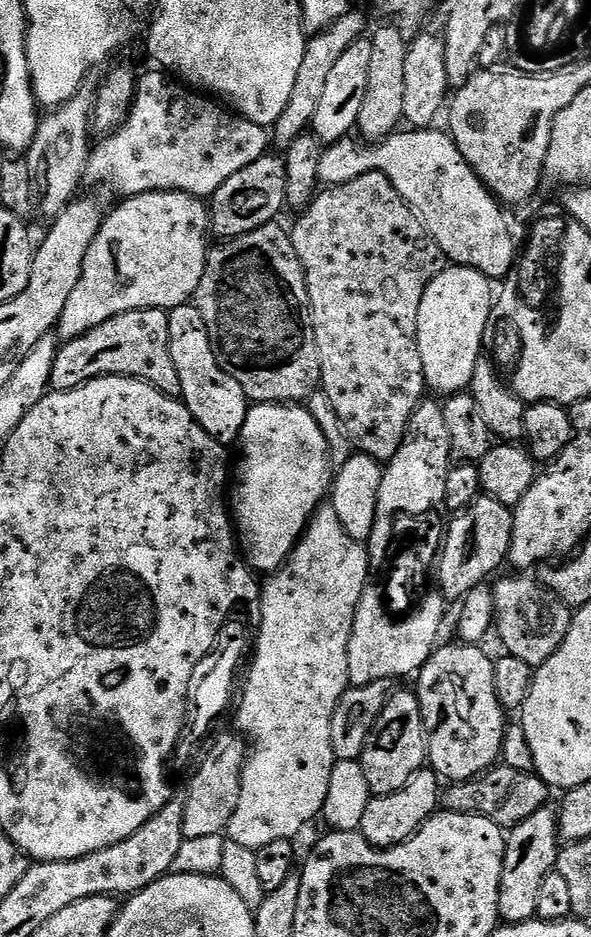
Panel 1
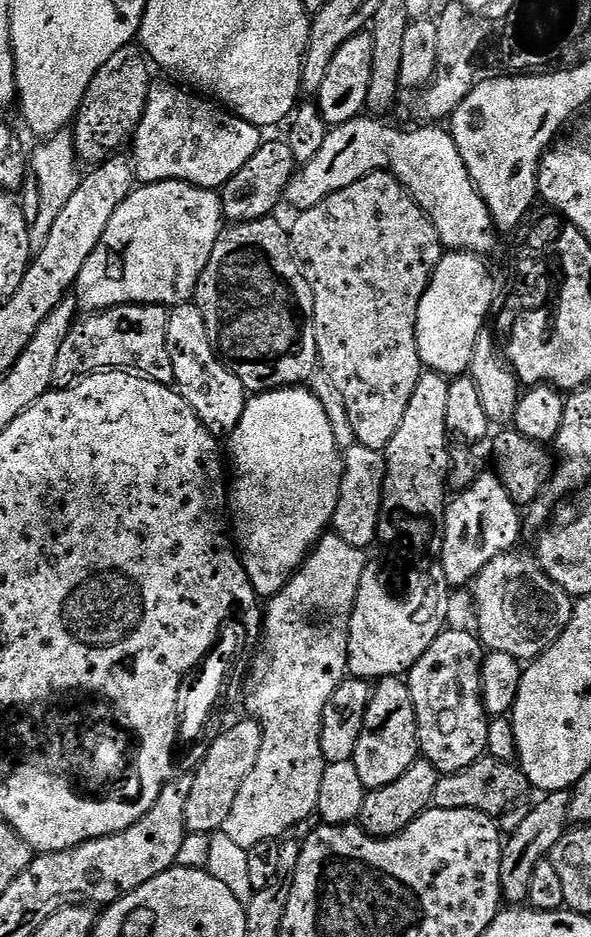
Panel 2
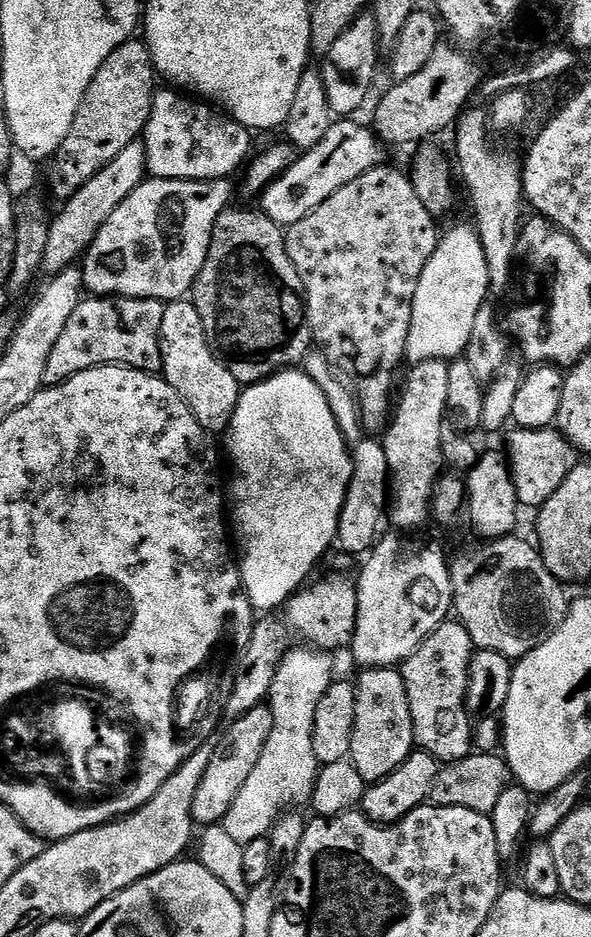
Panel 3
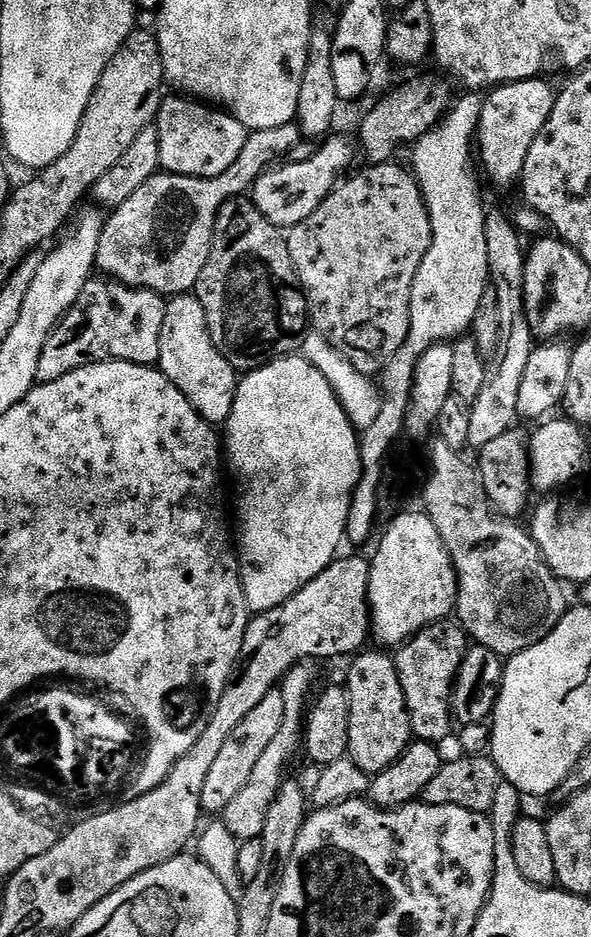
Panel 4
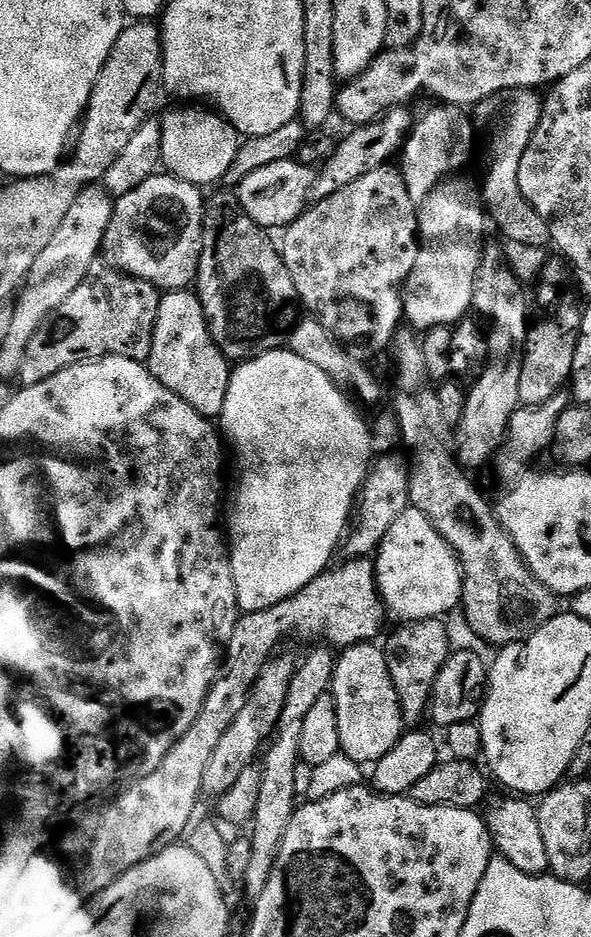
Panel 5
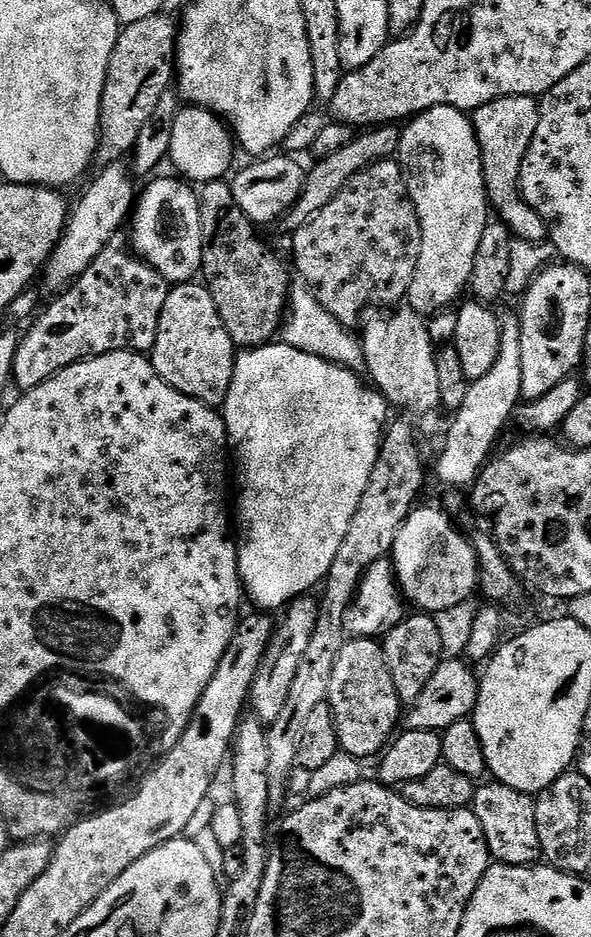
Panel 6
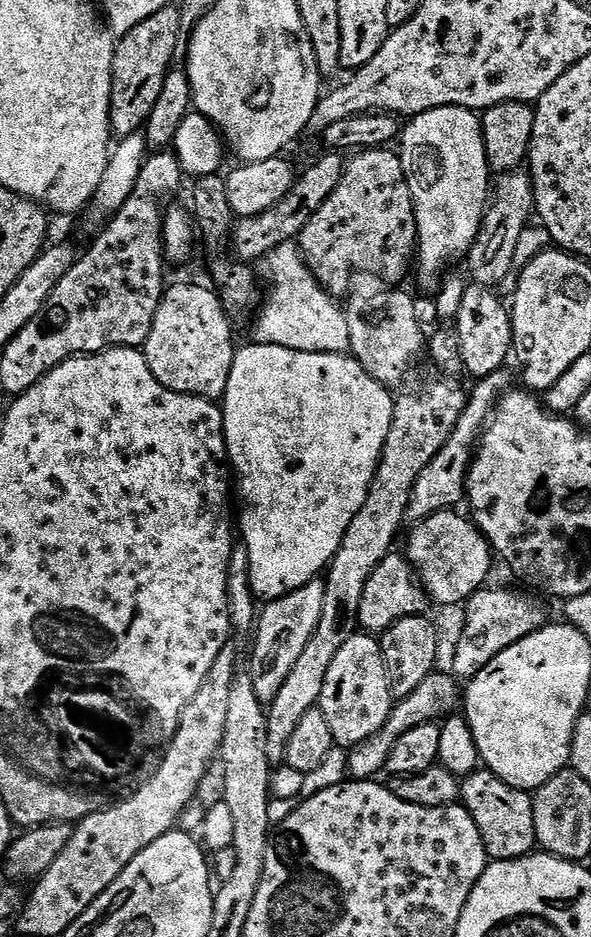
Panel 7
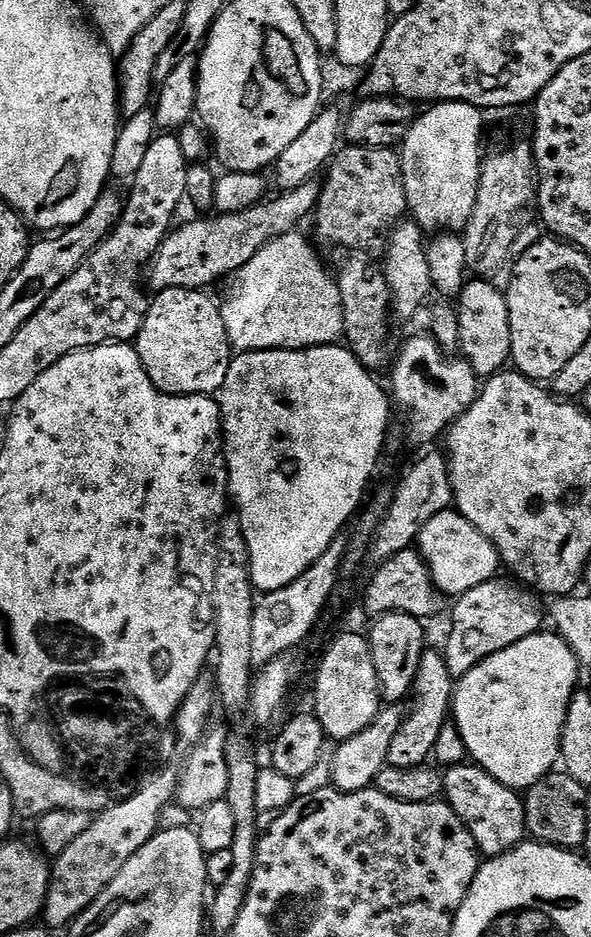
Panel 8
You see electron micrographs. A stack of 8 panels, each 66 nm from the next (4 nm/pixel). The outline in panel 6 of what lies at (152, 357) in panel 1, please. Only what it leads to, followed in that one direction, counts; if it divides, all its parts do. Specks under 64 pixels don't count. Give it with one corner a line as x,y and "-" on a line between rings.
113,242
105,246
90,266
86,267
85,272
61,291
53,299
57,300
44,313
41,311
31,321
32,329
26,334
23,333
13,362
12,374
16,388
37,388
51,376
58,375
78,362
92,360
96,356
105,356
111,352
151,353
158,334
158,322
162,318
162,306
166,306
170,285
166,278
162,278
162,274
158,274
156,268
152,268
127,247
119,248
118,244

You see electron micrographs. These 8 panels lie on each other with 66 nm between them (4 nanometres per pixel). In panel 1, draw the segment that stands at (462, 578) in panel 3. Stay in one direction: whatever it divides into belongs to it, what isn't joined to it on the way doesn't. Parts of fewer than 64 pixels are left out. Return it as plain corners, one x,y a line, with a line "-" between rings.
532,574
512,575
516,576
501,575
492,588
496,607
494,632
495,635
500,635
500,640
504,643
503,651
507,655
539,666
547,662
544,656
550,658
548,652
554,654
552,648
558,650
556,640
565,640
574,614
562,598
548,589
537,577
535,580

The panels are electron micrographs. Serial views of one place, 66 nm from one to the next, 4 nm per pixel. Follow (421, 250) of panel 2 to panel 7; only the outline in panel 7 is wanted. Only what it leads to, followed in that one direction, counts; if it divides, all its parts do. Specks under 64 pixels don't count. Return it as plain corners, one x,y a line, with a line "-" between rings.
369,148
355,153
345,163
344,173
336,189
322,206
306,222
298,237
300,253
304,255
306,266
323,288
333,297
344,298
349,295
348,283
352,272
369,272
372,276
381,276
385,285
396,286
408,272
408,263
413,263
414,249
418,244
416,215
412,213
412,195
408,189
408,179
404,177
402,162
395,151
383,148

